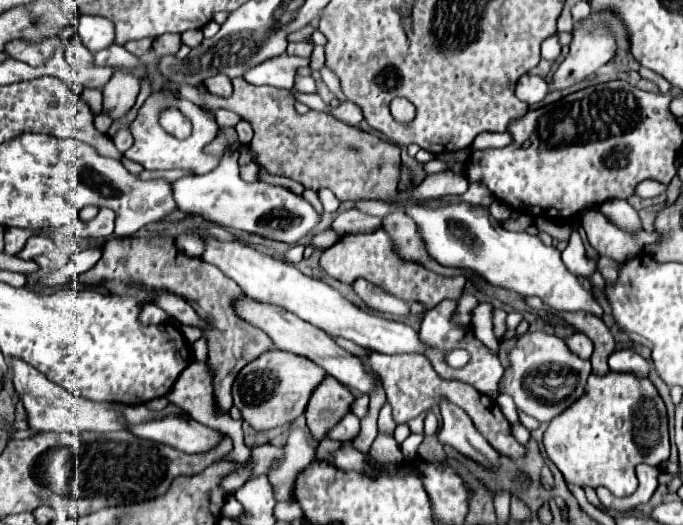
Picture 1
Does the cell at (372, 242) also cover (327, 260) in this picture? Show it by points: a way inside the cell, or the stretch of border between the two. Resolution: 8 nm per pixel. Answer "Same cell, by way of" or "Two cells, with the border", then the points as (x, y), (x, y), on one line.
Same cell, by way of (349, 250)

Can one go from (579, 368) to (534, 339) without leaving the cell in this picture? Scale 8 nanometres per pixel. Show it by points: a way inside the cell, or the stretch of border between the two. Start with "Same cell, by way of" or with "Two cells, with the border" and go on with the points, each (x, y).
Same cell, by way of (556, 355)

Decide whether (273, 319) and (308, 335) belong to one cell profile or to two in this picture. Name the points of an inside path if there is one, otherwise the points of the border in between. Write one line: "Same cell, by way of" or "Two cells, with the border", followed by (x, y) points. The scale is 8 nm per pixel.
Same cell, by way of (290, 329)

